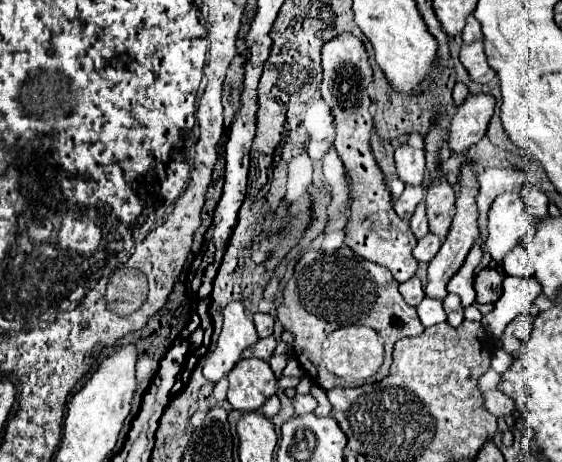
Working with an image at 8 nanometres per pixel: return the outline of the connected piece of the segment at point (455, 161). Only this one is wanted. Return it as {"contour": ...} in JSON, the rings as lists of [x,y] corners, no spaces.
{"contour":[[[463,154],[463,156],[451,156],[449,160],[441,160],[441,166],[439,166],[439,170],[441,170],[441,174],[445,174],[445,178],[447,178],[447,182],[453,186],[455,182],[457,182],[457,176],[459,176],[459,168],[461,168],[461,164],[467,160],[467,156]]]}

